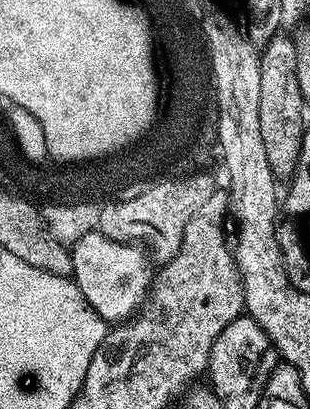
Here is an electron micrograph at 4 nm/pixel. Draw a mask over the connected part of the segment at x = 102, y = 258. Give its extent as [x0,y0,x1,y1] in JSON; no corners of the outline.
[70,232,150,322]

